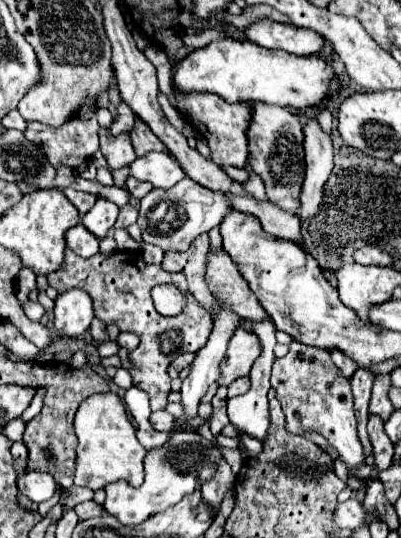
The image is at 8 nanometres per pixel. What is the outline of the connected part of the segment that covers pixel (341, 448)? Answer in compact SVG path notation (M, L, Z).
M293 341L289 353L277 359L271 369L271 387L277 391L277 399L287 417L287 431L301 435L305 431L317 431L323 435L341 455L349 467L363 465L363 447L357 437L357 421L353 413L351 387L341 371L333 365L329 351L317 347L305 347Z

